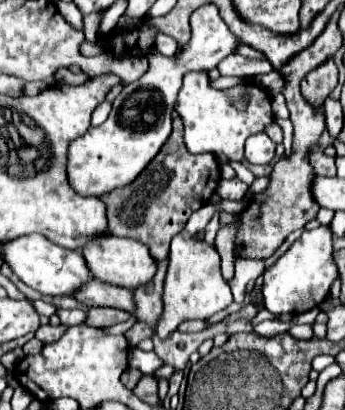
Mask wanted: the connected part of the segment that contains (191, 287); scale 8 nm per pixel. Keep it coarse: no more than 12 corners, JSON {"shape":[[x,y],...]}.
{"shape":[[206,204],[172,240],[156,334],[232,304],[216,248],[198,240],[216,210]]}

